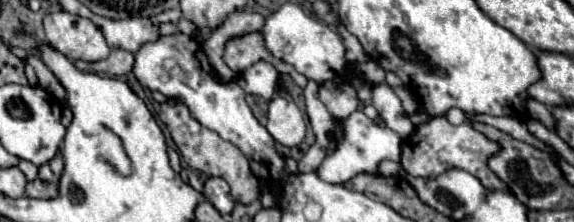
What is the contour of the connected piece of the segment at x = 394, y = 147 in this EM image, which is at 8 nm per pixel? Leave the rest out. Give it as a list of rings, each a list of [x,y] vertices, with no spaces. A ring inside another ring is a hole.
[[[361,110],[347,116],[341,122],[341,126],[343,126],[343,138],[335,142],[333,150],[325,156],[325,160],[321,162],[321,166],[317,170],[321,180],[325,180],[329,184],[345,184],[347,180],[351,180],[353,176],[357,176],[361,172],[375,174],[383,160],[399,162],[401,138],[397,138],[397,134],[393,134],[393,130],[369,120]]]

